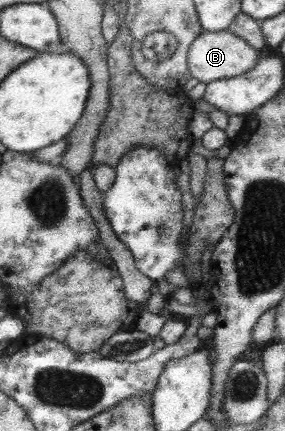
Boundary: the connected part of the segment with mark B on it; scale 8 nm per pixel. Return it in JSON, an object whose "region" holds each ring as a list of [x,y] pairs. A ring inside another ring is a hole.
{"region":[[[202,30],[199,37],[192,42],[191,48],[188,49],[187,69],[198,82],[206,84],[222,78],[239,77],[241,74],[248,73],[249,70],[255,68],[261,58],[262,56],[258,54],[255,47],[244,42],[239,36],[231,34],[231,32],[210,33]]]}

